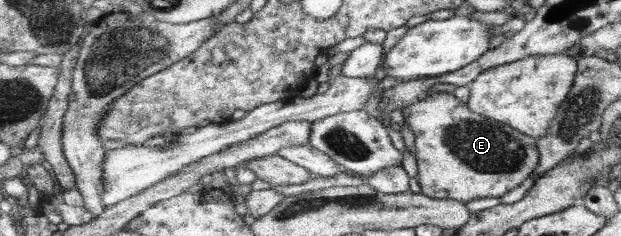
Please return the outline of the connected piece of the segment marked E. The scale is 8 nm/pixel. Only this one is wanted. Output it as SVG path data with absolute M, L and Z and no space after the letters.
M432 93L421 101L403 107L402 112L404 122L415 134L415 157L418 164L416 180L422 188L421 193L426 196L438 200L460 200L464 203L477 198L502 198L510 190L524 184L539 165L537 139L509 124L472 112L469 104L456 98L453 93Z

